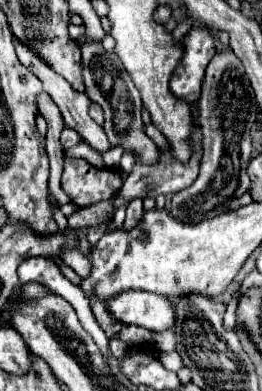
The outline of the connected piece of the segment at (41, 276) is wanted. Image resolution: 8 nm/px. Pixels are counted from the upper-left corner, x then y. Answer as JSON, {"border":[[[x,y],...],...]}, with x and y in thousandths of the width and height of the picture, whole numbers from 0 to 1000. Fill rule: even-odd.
{"border":[[[137,655],[137,660],[92,665],[69,680],[69,706],[76,706],[76,721],[168,721],[168,731],[198,731],[198,742],[214,742],[214,752],[267,772],[282,783],[313,834],[336,844],[336,854],[351,854],[359,875],[374,880],[412,941],[427,941],[412,926],[420,921],[412,859],[397,854],[397,844],[366,824],[351,788],[344,788],[344,772],[321,762],[321,747],[267,721],[191,660]]]}

